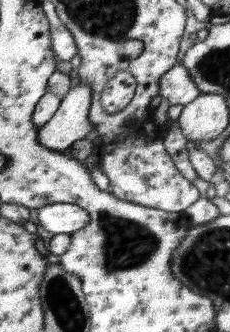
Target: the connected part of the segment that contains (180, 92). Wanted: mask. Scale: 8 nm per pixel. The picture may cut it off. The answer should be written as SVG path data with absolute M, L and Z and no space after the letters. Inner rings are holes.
M181 63L173 65L159 80L159 95L170 104L185 106L200 96L199 88L193 82L189 70Z

